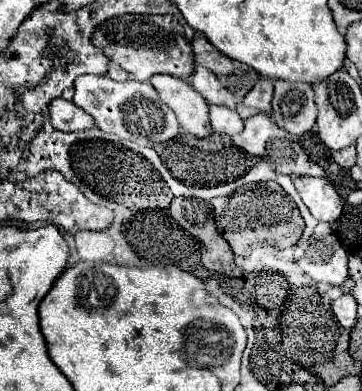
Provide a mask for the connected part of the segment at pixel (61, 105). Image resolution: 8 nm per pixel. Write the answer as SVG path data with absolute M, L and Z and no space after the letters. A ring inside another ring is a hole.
M56 98L50 104L50 120L56 130L64 132L76 132L76 130L88 130L94 128L94 120L90 114L86 114L82 108L78 108L74 102Z

